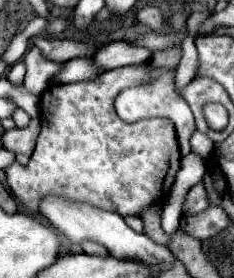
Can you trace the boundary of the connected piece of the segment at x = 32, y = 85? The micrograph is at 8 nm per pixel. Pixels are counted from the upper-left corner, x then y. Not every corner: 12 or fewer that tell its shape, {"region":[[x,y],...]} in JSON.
{"region":[[37,48],[25,54],[25,88],[41,94],[61,64],[45,60]]}

